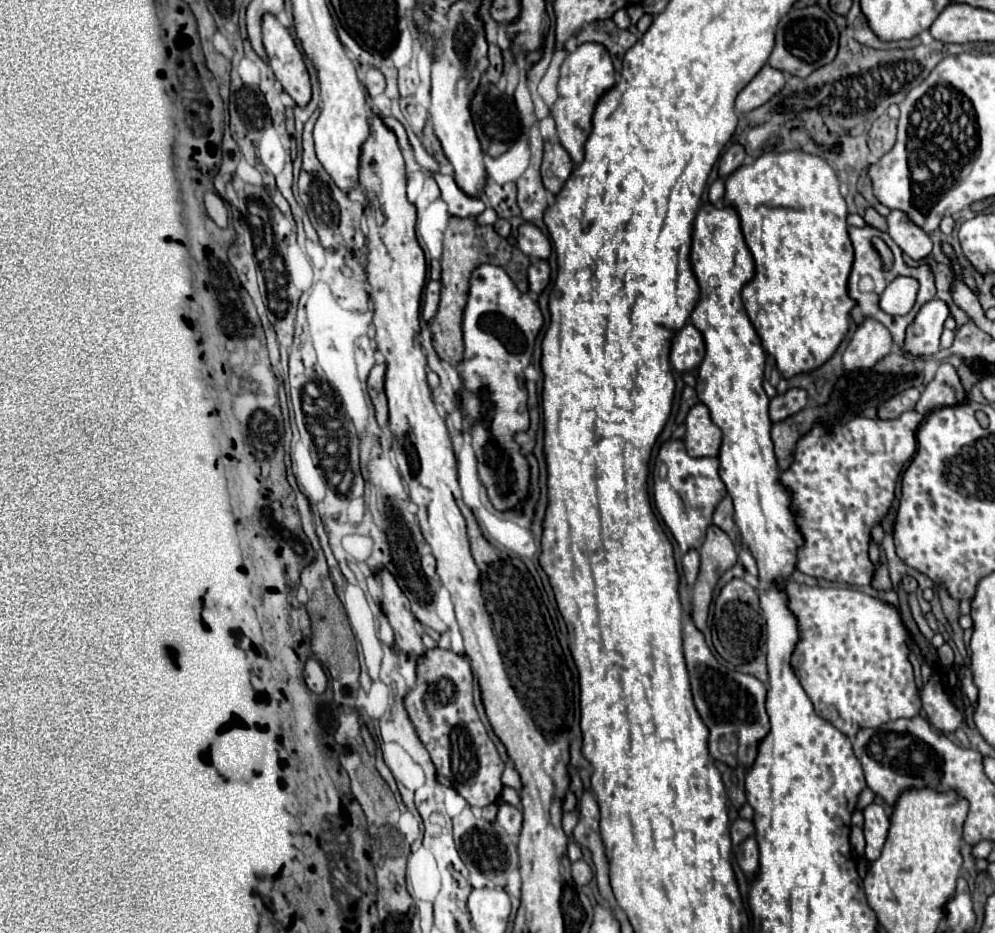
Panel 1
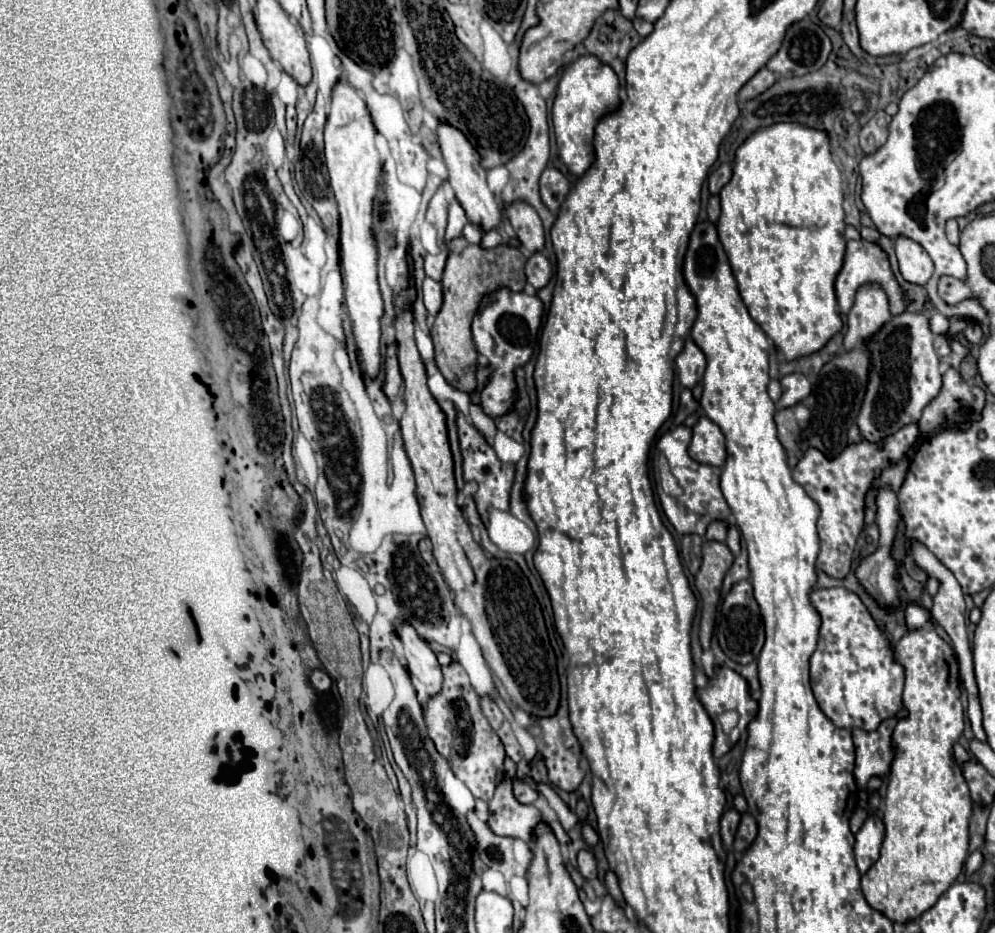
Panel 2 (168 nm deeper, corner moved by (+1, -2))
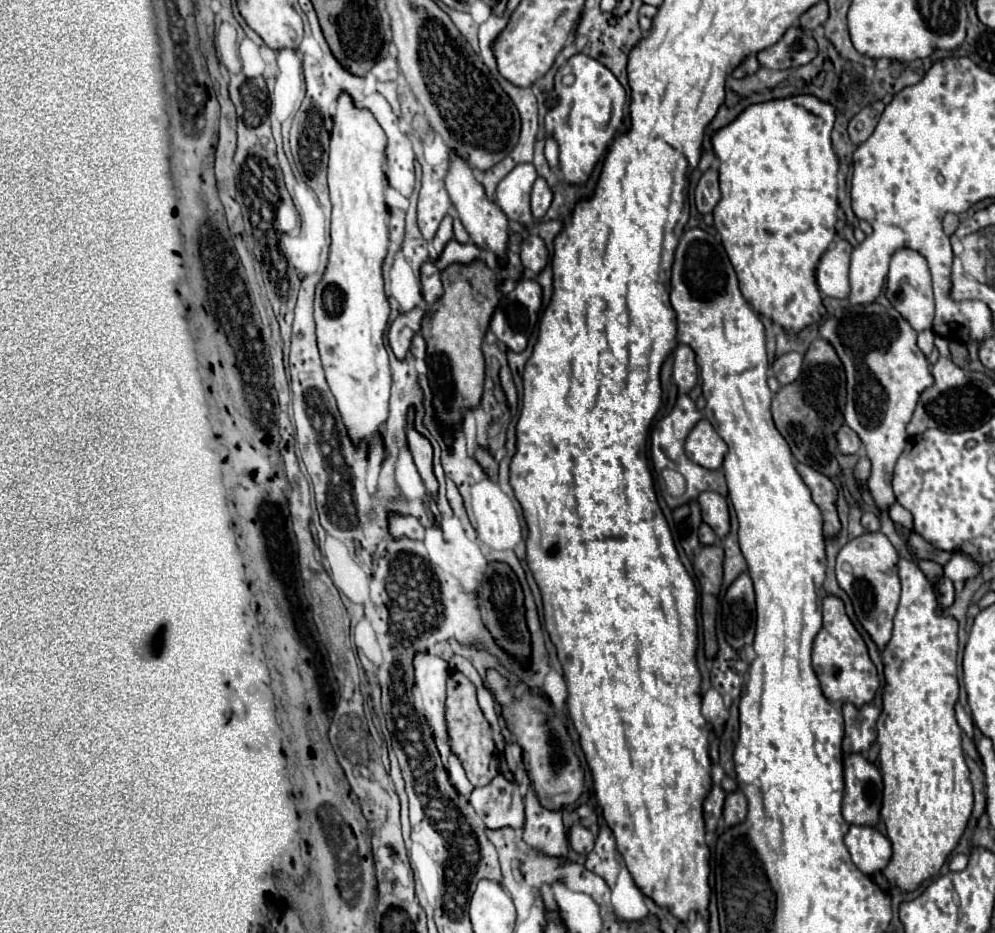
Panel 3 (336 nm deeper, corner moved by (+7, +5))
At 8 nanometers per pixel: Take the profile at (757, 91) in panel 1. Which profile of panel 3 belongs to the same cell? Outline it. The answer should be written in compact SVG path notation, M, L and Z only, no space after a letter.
M749 55L735 71L733 71L733 77L735 79L743 79L745 75L753 75L753 71L759 69L759 63L757 63L757 57L755 55Z

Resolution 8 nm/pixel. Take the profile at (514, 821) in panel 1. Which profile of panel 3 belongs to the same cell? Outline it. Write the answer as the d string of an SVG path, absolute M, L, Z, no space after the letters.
M497 775L485 787L473 789L469 803L489 829L525 825L525 805L519 787L503 775Z

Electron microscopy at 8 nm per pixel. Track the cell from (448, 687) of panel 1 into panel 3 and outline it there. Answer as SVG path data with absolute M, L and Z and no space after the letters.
M453 671L447 679L447 699L445 699L445 721L449 727L449 747L453 755L461 759L461 765L467 773L467 779L475 787L487 785L491 777L491 767L495 759L495 745L491 739L491 725L483 717L479 705L477 705L477 695L473 683L459 671Z

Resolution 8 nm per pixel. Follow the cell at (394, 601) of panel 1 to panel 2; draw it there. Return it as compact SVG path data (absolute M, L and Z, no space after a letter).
M403 624L399 628L399 638L405 650L405 658L409 662L411 676L425 686L429 696L439 694L443 686L443 674L441 674L437 656L433 654L429 644L415 634L411 624Z

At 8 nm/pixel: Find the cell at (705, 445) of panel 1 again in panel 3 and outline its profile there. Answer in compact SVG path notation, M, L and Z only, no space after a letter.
M701 419L685 441L685 453L689 459L707 469L719 469L727 453L725 441L717 435L707 419Z

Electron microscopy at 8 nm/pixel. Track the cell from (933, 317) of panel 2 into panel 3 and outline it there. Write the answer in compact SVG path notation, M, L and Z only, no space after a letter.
M901 247L901 251L893 253L889 275L887 275L887 299L891 305L911 323L915 331L931 329L935 317L935 303L933 303L933 289L931 289L931 275L925 263L925 257L919 251L909 251Z

